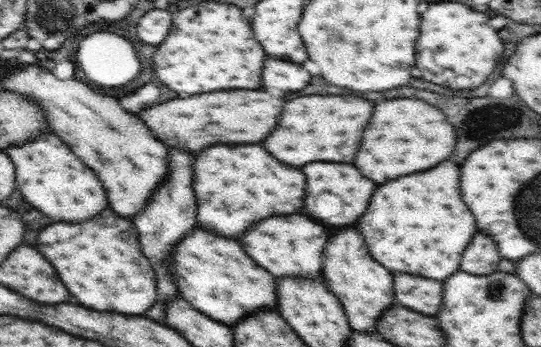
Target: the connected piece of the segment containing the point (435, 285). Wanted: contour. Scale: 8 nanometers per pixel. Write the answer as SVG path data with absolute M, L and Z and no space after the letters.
M397 274L395 276L395 298L399 304L423 312L437 314L443 302L443 284L431 278L421 278L413 274Z

